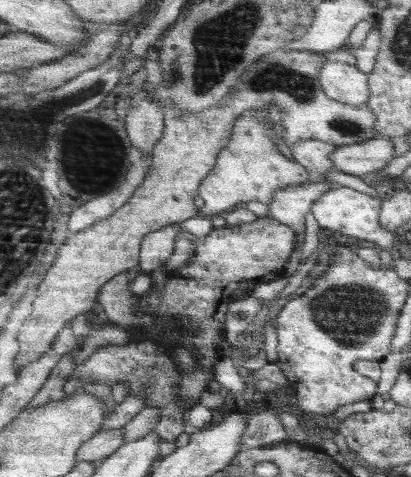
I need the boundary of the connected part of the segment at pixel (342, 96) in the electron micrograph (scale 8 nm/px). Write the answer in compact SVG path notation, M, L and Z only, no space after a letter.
M324 59L319 82L327 96L337 102L361 106L369 100L368 75L357 69L356 64Z

